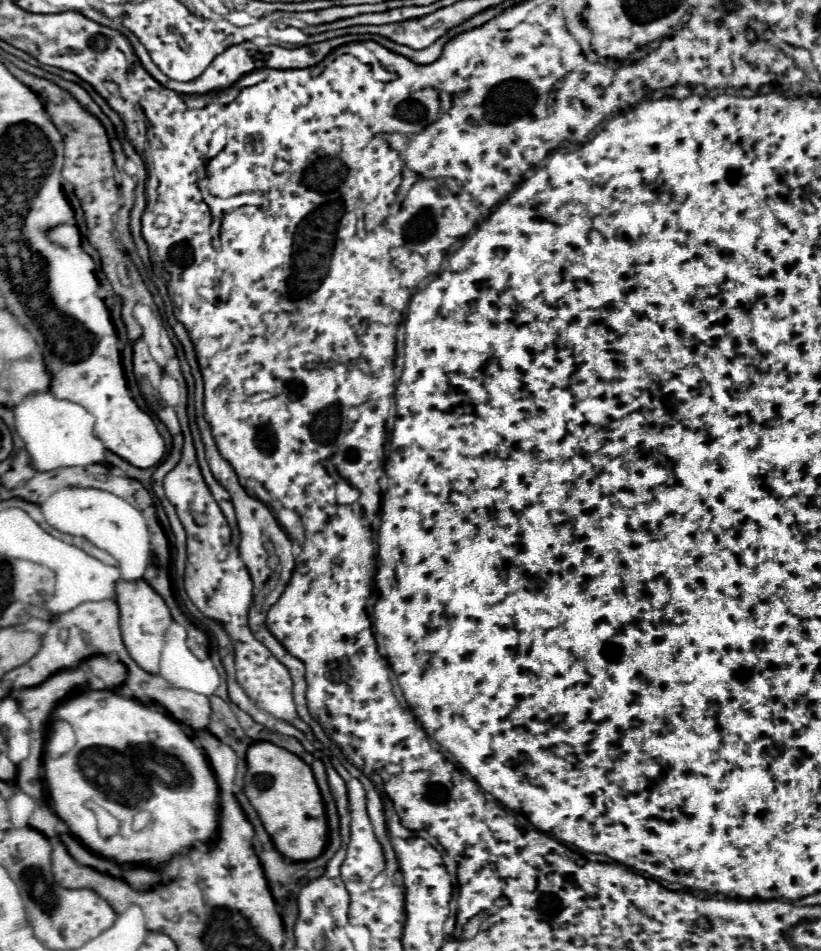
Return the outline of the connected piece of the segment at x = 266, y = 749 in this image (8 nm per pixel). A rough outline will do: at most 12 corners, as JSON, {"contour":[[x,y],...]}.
{"contour":[[248,748],[244,794],[276,850],[318,858],[326,816],[312,768]]}

